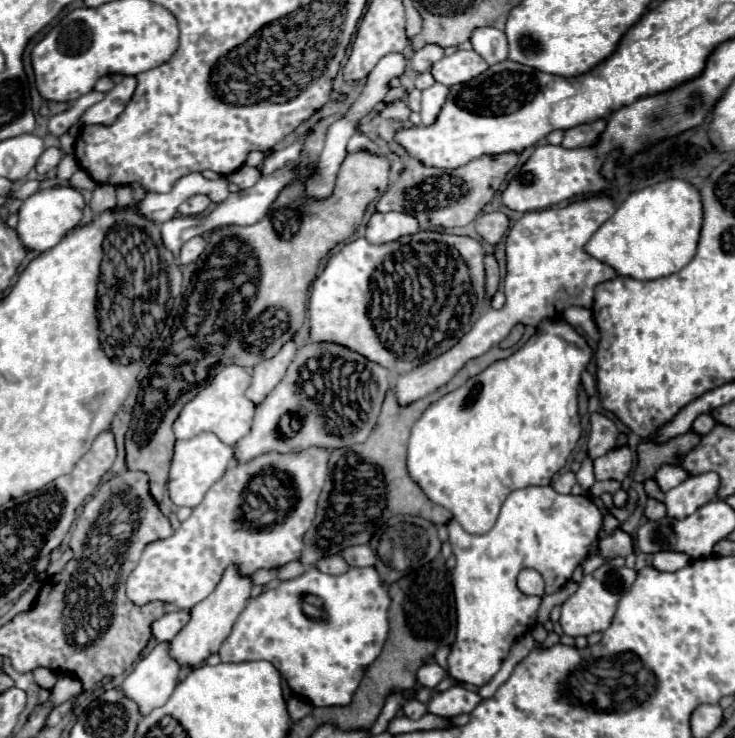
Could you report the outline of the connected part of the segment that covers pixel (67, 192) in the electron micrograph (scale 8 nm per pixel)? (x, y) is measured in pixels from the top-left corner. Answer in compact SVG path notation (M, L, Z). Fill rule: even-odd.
M72 187L44 189L24 199L18 211L16 231L28 249L48 251L54 245L58 245L58 241L62 241L62 237L66 237L66 233L70 233L82 221L82 211L84 211L84 197L80 191Z

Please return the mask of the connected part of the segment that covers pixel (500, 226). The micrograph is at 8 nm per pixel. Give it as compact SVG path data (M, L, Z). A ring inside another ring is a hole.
M484 213L474 221L474 225L486 243L498 245L508 229L508 217L504 213Z

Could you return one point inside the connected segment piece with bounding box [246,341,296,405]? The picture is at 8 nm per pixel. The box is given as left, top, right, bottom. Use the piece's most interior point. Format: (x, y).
(269, 373)

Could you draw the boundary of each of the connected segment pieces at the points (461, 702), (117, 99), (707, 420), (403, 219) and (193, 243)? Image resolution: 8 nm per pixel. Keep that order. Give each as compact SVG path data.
M454 685L446 691L440 691L436 697L432 697L428 703L428 711L450 719L450 717L456 717L460 713L470 713L480 701L482 699L476 691Z
M124 77L120 83L114 85L114 89L110 89L104 99L96 105L92 105L80 119L78 125L74 125L70 129L70 135L76 137L78 129L84 125L112 125L116 121L116 117L124 111L124 107L128 105L128 101L132 99L132 93L136 89L136 79L134 77Z
M700 415L700 417L694 421L694 427L692 427L692 429L694 429L696 433L704 435L704 433L708 433L714 425L716 425L716 421L714 421L712 415Z
M374 213L366 225L366 239L374 245L396 241L404 235L418 233L418 221L406 213Z
M202 237L190 239L188 243L182 245L182 251L180 251L180 263L182 263L182 265L188 265L188 263L196 261L196 259L200 257L200 253L204 251L204 247L206 247L206 241L204 241Z

